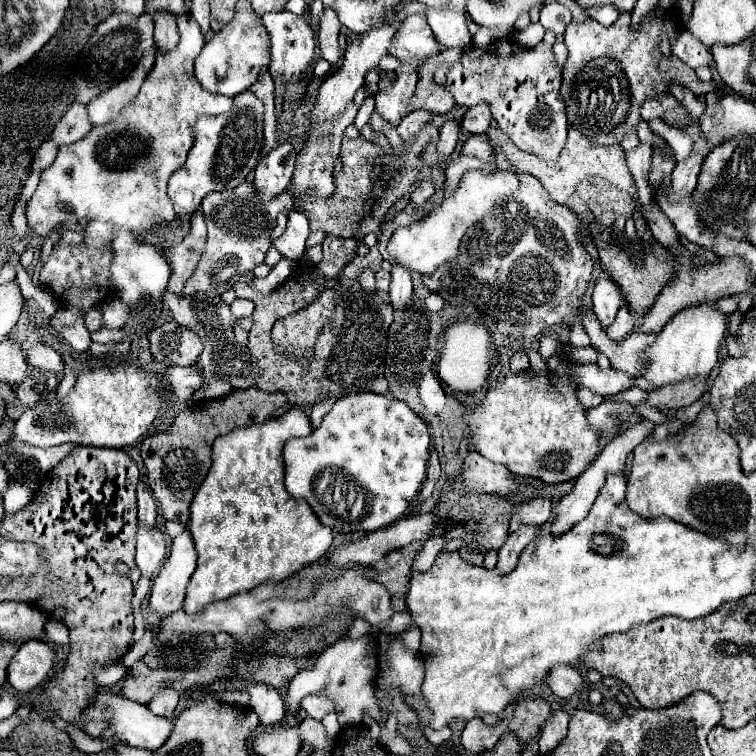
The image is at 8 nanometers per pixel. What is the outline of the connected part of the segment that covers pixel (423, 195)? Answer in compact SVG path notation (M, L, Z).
M428 178L428 180L422 180L420 186L412 192L410 196L410 204L418 204L422 206L424 202L428 202L428 198L434 194L434 182Z

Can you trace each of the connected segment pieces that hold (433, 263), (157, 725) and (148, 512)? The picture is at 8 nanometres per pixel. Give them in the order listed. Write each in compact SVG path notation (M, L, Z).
M482 170L466 172L460 180L456 194L452 194L450 198L444 198L442 204L422 220L410 226L396 228L396 232L388 242L388 254L394 258L394 262L418 274L434 272L440 264L452 260L458 254L460 240L468 230L468 226L472 226L482 216L488 216L488 212L496 204L508 200L512 192L518 188L516 184L518 184L518 174L514 174L512 170L498 170L494 174L486 174Z
M110 692L96 694L94 704L108 708L112 730L116 736L122 736L128 746L154 752L166 744L174 730L174 722L170 718L154 716L146 706Z
M144 482L138 484L136 494L138 494L138 522L146 524L146 526L154 526L156 516L158 516L156 514L156 502L154 502L154 498L152 498L152 494Z

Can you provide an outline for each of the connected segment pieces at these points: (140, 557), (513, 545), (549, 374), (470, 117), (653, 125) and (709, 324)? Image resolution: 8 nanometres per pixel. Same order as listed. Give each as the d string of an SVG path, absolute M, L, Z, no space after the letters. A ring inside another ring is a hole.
M138 526L136 542L136 564L142 574L154 578L160 572L162 562L166 560L166 542L158 528Z
M518 528L516 532L512 532L508 536L508 540L504 542L502 550L498 550L498 564L496 570L504 576L510 574L516 564L518 564L518 556L522 554L522 550L542 532L542 528Z
M552 370L510 372L510 378L506 376L506 384L494 386L492 380L482 388L482 392L484 392L482 402L476 408L472 408L464 418L470 426L474 448L484 458L496 464L504 464L512 474L538 478L544 484L558 484L558 482L574 480L576 476L586 472L586 466L590 466L592 460L598 456L600 434L590 426L586 418L586 410L576 398L576 384L566 376Z
M478 104L474 108L470 108L464 118L462 118L462 132L468 134L484 134L486 128L490 126L492 114L490 108L486 108L486 104Z
M658 118L650 120L648 126L650 126L650 130L654 134L658 132L658 136L674 150L674 154L676 154L678 160L682 160L682 158L686 158L690 154L690 136L686 132L670 128L670 126L662 124L662 120L658 120Z
M712 302L700 306L688 306L672 316L672 320L656 336L650 352L646 354L648 368L644 378L656 386L666 386L686 378L708 378L714 364L718 362L718 352L728 334L728 318L718 312Z

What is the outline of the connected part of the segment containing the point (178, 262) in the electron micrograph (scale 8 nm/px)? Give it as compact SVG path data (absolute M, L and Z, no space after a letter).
M200 210L192 214L190 224L192 224L192 228L182 242L178 242L170 248L162 248L162 252L168 258L170 268L172 268L172 278L168 282L168 292L172 292L172 294L180 294L184 290L186 280L198 268L198 262L202 258L202 250L206 244L206 224L204 224L204 216Z

